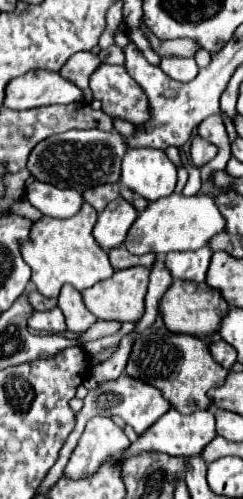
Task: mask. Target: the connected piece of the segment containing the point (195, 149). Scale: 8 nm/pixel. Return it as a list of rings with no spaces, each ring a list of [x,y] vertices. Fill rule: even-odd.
[[[199,135],[193,137],[193,141],[191,141],[191,161],[193,161],[195,167],[207,165],[215,155],[217,155],[217,147],[215,145],[203,141]]]

